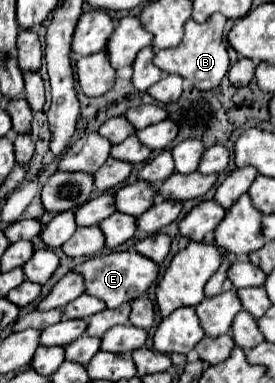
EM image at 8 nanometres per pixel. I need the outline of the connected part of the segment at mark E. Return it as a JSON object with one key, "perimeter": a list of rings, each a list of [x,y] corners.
{"perimeter":[[[134,249],[132,251],[122,251],[122,253],[114,251],[114,253],[108,253],[108,255],[88,259],[82,265],[78,265],[74,271],[84,275],[86,293],[102,299],[110,309],[116,309],[122,303],[130,303],[130,301],[138,299],[138,295],[146,293],[148,287],[158,277],[158,265],[148,257],[142,257]]]}

